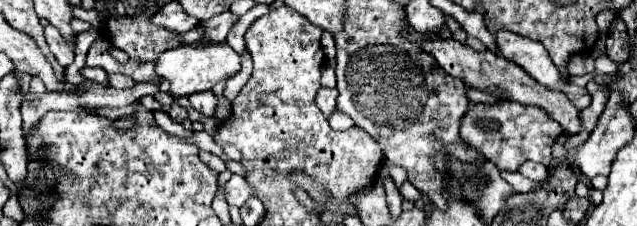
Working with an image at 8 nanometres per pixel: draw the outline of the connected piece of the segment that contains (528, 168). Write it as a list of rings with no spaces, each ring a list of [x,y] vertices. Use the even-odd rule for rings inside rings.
[[[526,161],[526,163],[522,163],[518,171],[520,171],[524,177],[536,179],[536,181],[546,179],[546,167],[540,165],[540,163],[534,163],[534,161]]]

